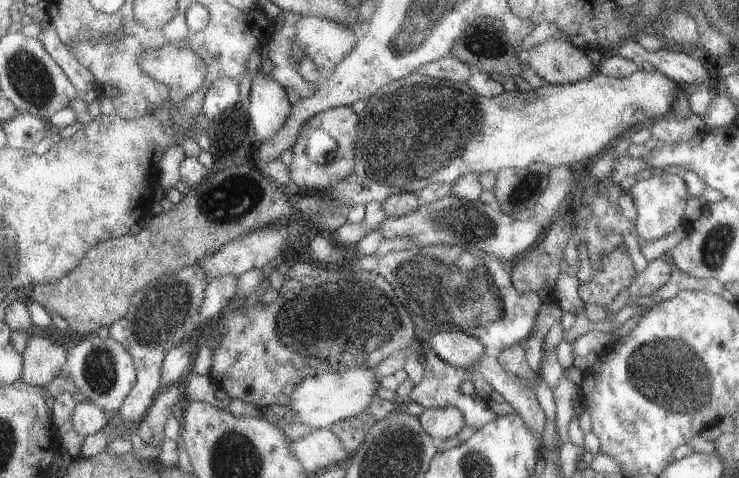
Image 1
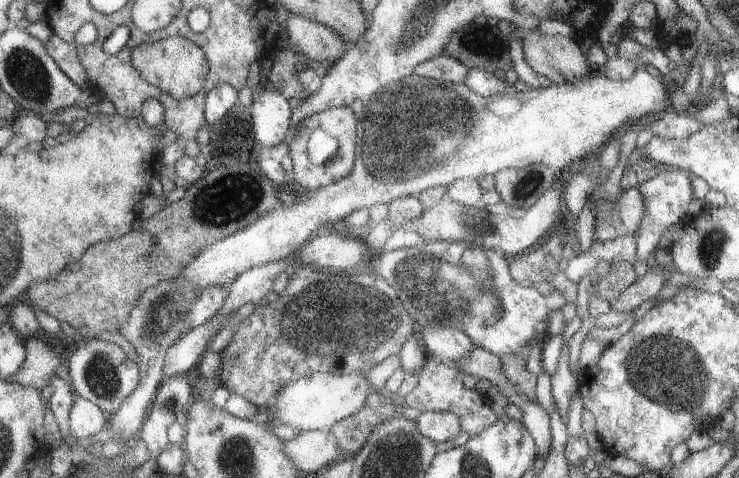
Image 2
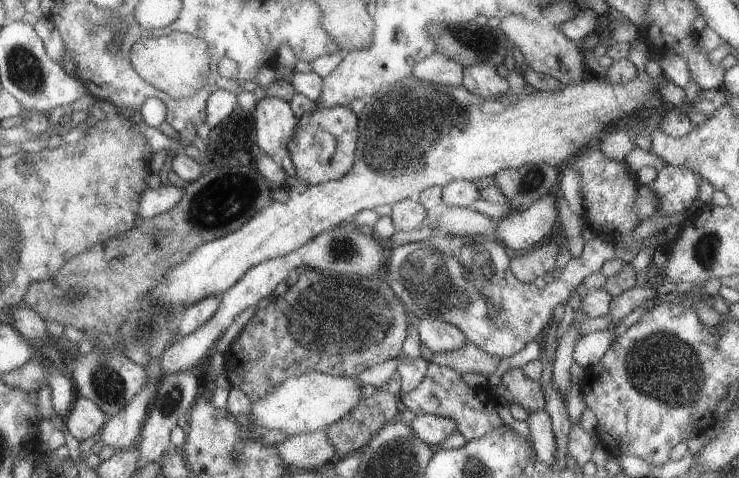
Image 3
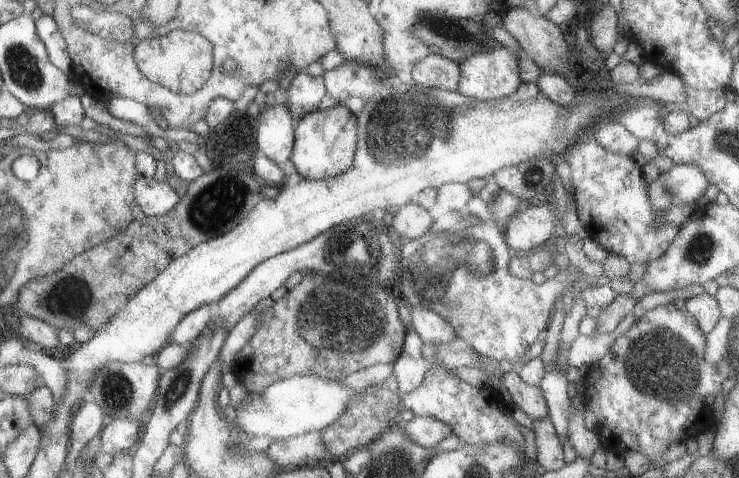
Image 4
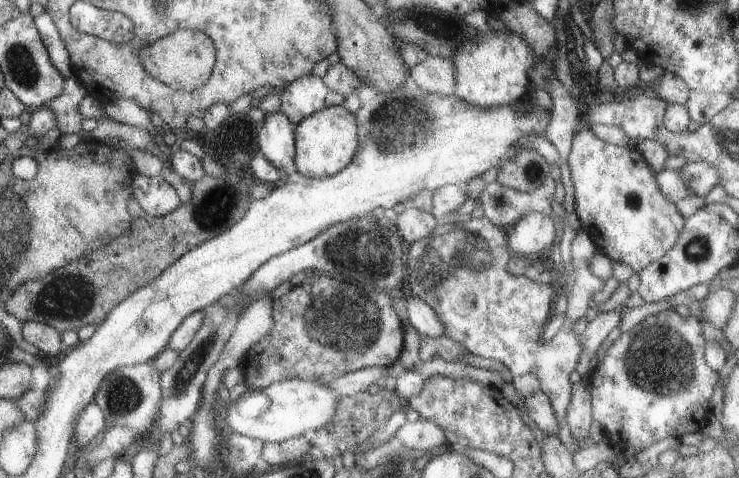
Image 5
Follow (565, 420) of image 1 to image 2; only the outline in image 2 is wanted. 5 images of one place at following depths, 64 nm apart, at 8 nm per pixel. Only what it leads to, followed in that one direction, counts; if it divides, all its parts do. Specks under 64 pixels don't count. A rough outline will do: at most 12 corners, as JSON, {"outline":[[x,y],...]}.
{"outline":[[560,348],[550,391],[557,414],[567,421],[569,400],[578,383]]}

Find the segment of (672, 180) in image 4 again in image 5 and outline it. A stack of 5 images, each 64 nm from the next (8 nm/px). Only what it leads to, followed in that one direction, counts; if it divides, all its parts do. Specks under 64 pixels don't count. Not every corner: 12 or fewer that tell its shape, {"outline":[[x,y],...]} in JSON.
{"outline":[[704,162],[685,163],[679,176],[689,197],[704,196],[719,172]]}

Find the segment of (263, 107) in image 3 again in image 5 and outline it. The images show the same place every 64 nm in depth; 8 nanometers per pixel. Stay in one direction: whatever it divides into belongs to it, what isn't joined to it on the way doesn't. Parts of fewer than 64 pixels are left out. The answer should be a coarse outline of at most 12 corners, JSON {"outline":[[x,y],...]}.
{"outline":[[279,110],[264,114],[257,153],[275,168],[292,162],[295,127]]}

